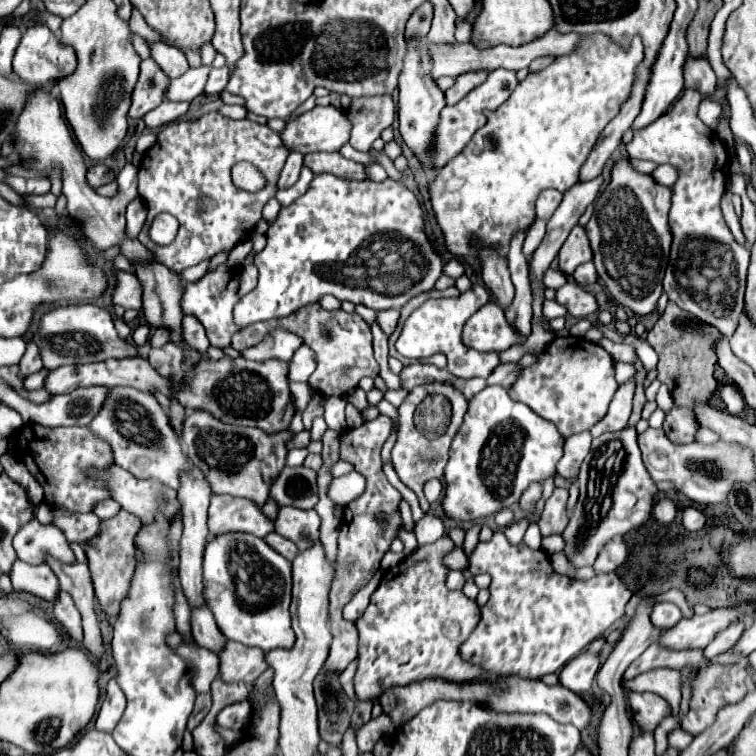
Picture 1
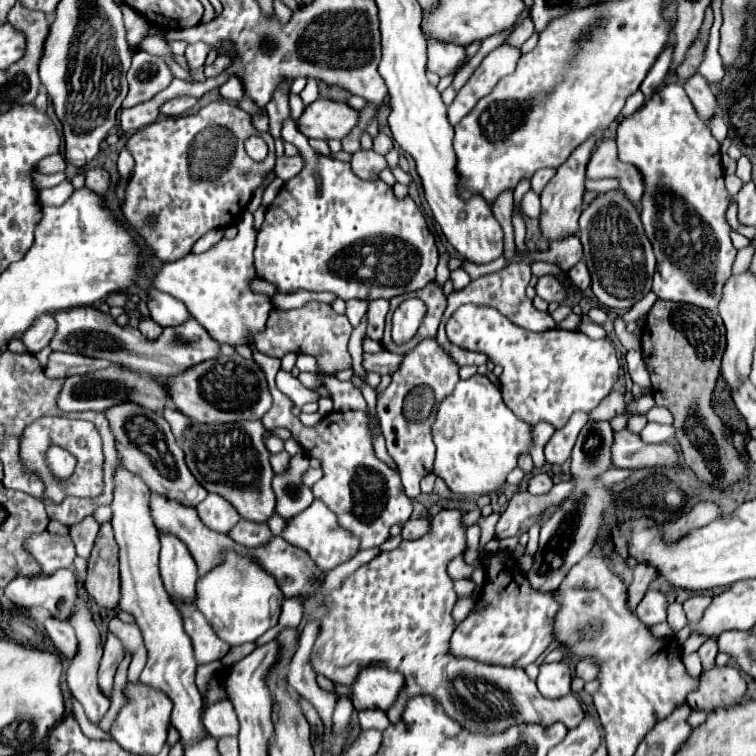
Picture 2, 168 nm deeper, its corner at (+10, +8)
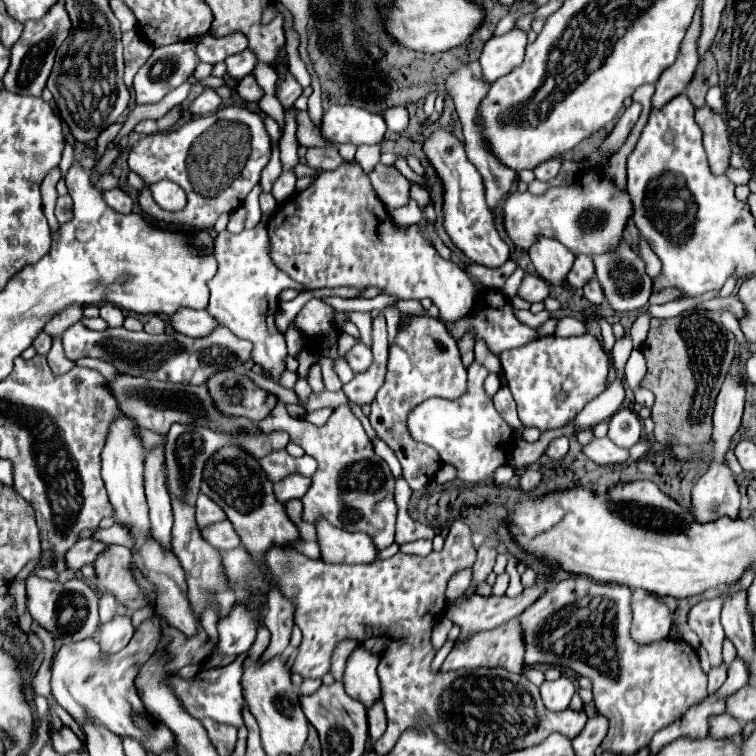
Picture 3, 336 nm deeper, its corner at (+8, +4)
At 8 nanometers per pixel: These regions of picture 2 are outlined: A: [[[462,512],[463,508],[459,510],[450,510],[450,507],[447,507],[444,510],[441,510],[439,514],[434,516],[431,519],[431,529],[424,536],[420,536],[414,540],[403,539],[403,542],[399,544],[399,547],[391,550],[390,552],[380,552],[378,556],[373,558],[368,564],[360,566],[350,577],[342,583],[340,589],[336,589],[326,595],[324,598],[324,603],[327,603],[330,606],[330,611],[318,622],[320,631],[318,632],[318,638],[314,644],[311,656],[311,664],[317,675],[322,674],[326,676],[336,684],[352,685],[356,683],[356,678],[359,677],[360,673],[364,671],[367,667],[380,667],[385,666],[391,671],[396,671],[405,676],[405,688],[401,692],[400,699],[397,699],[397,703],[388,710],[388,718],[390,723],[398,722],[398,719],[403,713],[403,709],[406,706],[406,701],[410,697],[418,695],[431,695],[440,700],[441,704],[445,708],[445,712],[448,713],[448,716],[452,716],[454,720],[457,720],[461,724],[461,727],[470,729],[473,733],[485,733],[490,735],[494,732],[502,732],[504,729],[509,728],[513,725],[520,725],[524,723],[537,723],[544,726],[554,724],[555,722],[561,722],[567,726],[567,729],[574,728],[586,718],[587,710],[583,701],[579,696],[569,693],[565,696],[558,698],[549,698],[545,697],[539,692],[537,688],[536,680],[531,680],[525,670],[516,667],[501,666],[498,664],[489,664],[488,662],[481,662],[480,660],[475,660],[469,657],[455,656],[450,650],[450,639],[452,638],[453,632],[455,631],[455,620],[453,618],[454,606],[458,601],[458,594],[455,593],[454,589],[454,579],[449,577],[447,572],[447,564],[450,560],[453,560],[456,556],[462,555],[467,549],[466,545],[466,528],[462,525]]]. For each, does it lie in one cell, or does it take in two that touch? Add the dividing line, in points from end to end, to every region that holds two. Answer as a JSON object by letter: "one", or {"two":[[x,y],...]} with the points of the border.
{"A":"one"}

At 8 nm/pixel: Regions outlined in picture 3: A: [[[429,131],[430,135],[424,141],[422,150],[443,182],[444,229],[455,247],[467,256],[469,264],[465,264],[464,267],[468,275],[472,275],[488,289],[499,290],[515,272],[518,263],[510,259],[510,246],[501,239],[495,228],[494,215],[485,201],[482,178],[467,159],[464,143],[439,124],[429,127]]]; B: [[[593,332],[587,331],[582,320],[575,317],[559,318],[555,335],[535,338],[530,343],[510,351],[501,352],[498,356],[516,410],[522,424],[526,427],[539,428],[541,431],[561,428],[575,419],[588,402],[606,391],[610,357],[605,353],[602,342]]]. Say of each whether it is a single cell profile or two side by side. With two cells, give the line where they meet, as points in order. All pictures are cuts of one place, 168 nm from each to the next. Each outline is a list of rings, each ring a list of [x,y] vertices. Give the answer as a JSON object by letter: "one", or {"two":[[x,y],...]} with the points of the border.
{"A":{"two":[[510,259],[496,268],[469,262]]},"B":{"two":[[587,331],[567,336],[555,335]]}}

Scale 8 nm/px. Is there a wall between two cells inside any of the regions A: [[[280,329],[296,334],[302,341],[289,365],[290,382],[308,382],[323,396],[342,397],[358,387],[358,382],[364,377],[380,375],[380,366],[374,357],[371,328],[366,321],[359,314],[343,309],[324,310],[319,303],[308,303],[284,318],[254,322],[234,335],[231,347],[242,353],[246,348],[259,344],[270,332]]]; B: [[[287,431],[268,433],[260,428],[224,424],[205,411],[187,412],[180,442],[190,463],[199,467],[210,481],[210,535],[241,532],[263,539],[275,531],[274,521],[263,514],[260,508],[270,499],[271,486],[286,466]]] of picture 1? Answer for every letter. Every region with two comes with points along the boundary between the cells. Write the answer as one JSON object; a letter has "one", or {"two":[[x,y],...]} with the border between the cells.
{"A":{"two":[[302,345],[306,345],[314,353],[315,364],[313,371],[306,379],[307,381]]},"B":{"two":[[212,494],[225,493],[236,497],[245,497],[250,499],[259,508]]}}

